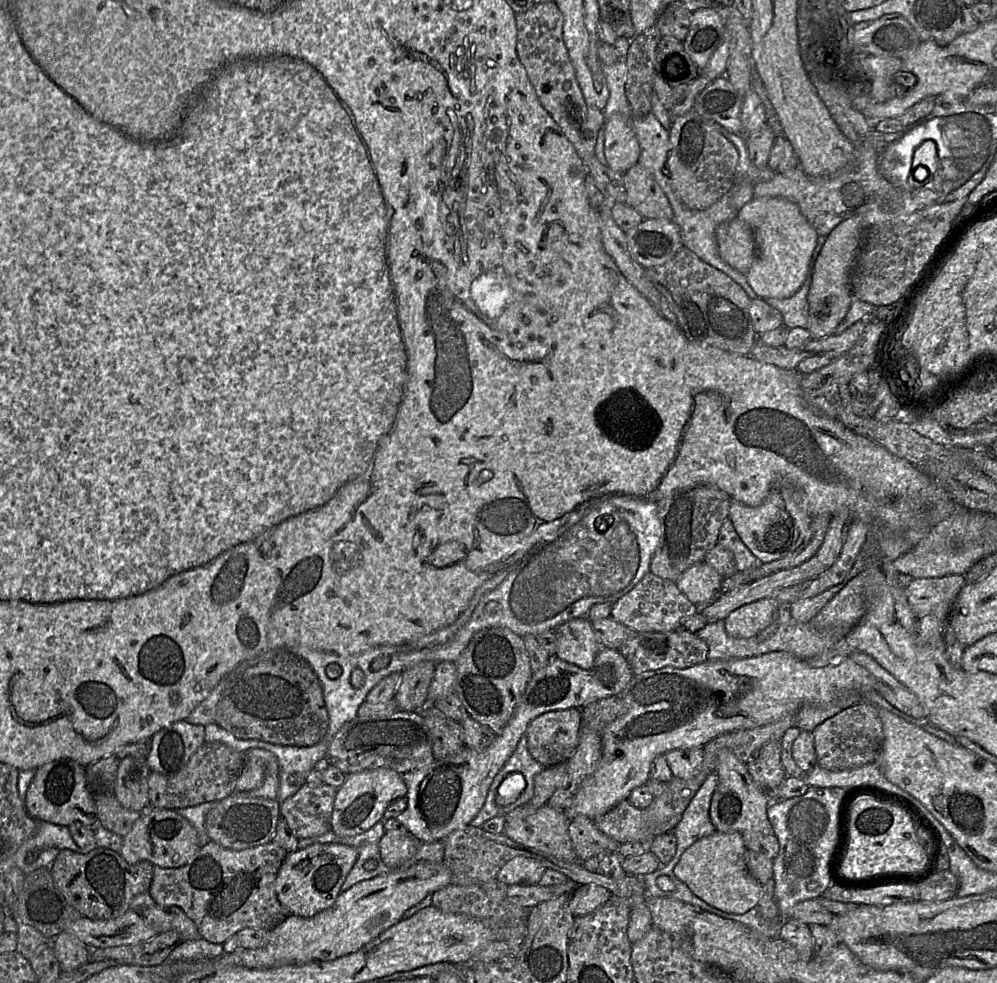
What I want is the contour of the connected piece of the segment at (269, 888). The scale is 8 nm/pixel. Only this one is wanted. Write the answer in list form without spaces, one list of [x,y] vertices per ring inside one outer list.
[[[210,840],[183,866],[154,866],[148,892],[157,905],[180,908],[194,922],[202,938],[211,943],[223,944],[245,928],[270,930],[291,914],[279,902],[275,892],[276,877],[287,855],[288,852],[274,842],[236,851]]]

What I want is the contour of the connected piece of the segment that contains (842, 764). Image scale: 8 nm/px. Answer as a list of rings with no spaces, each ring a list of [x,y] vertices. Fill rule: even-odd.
[[[866,701],[854,704],[828,718],[812,731],[817,766],[841,771],[873,763],[883,742],[883,727],[878,708]]]

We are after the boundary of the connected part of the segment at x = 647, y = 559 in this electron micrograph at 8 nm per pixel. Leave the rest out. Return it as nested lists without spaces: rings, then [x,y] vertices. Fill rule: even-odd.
[[[618,495],[591,499],[573,511],[567,521],[545,541],[478,587],[468,607],[452,624],[440,630],[405,644],[372,647],[350,656],[308,647],[287,649],[307,661],[322,686],[329,726],[317,744],[299,747],[239,739],[216,723],[205,726],[205,741],[221,742],[242,753],[253,748],[272,752],[279,764],[278,801],[281,803],[306,784],[309,771],[317,762],[326,759],[334,735],[343,724],[357,717],[360,705],[383,678],[392,673],[402,673],[423,661],[455,663],[473,636],[483,629],[504,627],[521,637],[527,634],[537,636],[545,631],[553,631],[572,619],[585,617],[595,604],[615,603],[650,572],[659,537],[658,502]],[[333,663],[342,668],[337,679],[326,674],[326,668]],[[355,669],[360,669],[364,674],[364,682],[358,688],[350,681]]]

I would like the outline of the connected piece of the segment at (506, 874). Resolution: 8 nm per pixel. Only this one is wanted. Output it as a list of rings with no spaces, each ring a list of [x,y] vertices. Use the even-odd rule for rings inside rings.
[[[517,856],[506,862],[496,879],[506,885],[538,884],[546,867],[533,858]]]

